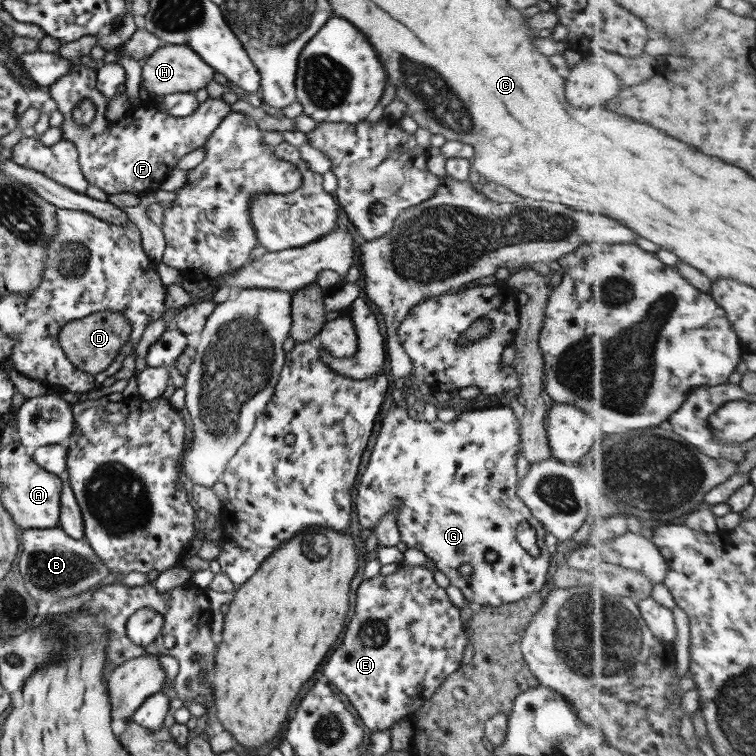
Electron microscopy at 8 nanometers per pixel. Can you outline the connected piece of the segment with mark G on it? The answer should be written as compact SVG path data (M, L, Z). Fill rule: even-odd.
M507 406L464 411L450 422L437 418L433 422L411 419L403 409L391 408L381 420L369 461L359 476L355 492L356 524L372 529L381 516L395 511L400 541L406 548L425 554L430 567L445 574L450 584L458 588L469 603L498 607L523 597L536 596L545 584L545 574L553 562L553 553L543 544L547 532L542 524L516 496L515 460L520 452L519 429L520 422ZM521 522L527 522L535 530L537 556L530 556L517 543L515 532ZM487 550L496 554L495 560L489 563L483 559ZM463 563L471 565L471 574L463 576L458 573L458 566Z

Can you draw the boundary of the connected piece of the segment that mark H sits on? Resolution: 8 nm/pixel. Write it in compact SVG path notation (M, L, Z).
M166 43L157 47L157 50L145 57L140 70L140 85L147 92L159 96L176 92L195 93L212 80L214 72L215 70L205 64L200 56L195 54L188 46Z

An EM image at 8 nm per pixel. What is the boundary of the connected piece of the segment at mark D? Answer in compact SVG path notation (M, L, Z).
M104 310L65 323L59 328L56 344L76 369L94 375L108 371L111 361L119 356L121 348L129 341L129 334L131 323L123 313Z

